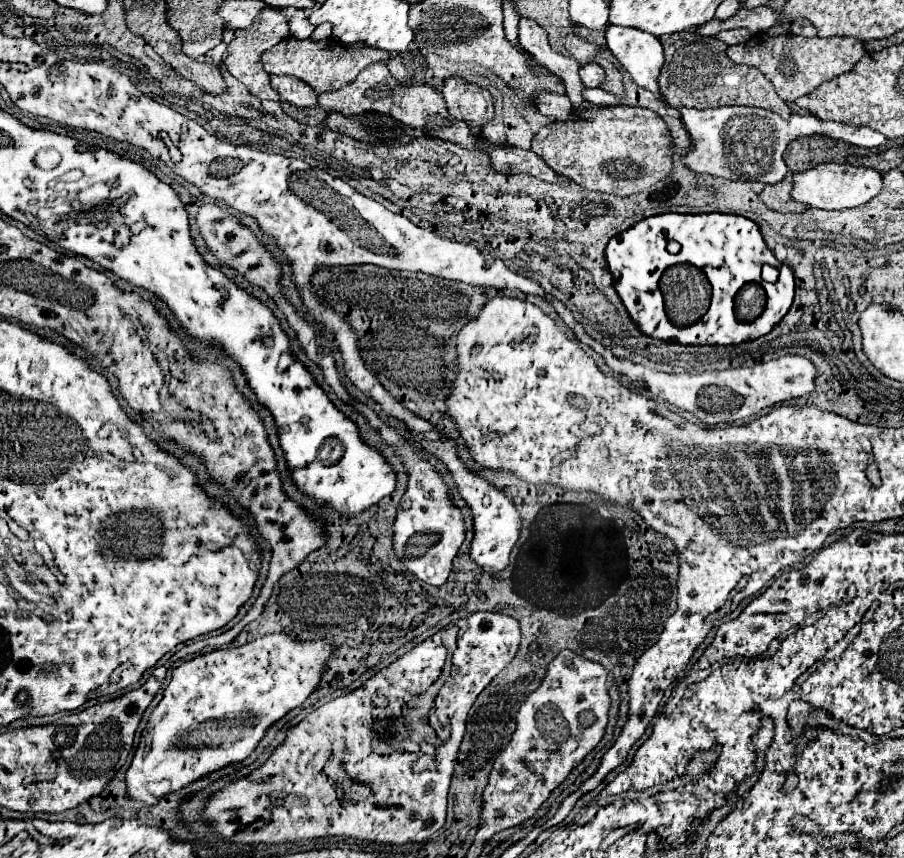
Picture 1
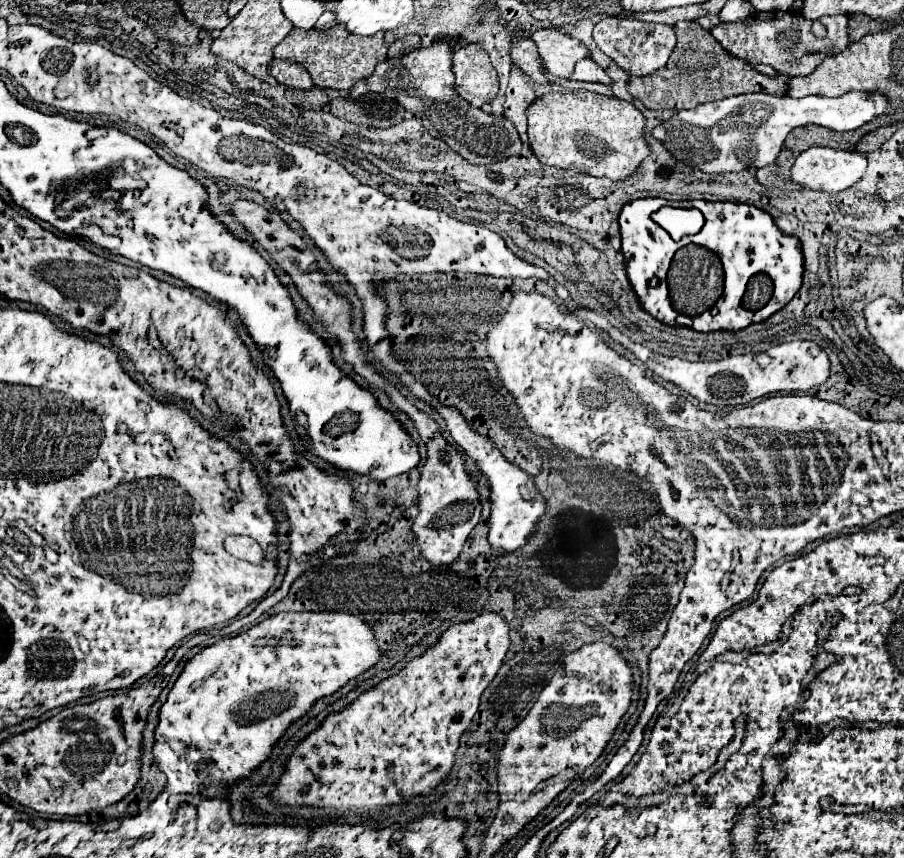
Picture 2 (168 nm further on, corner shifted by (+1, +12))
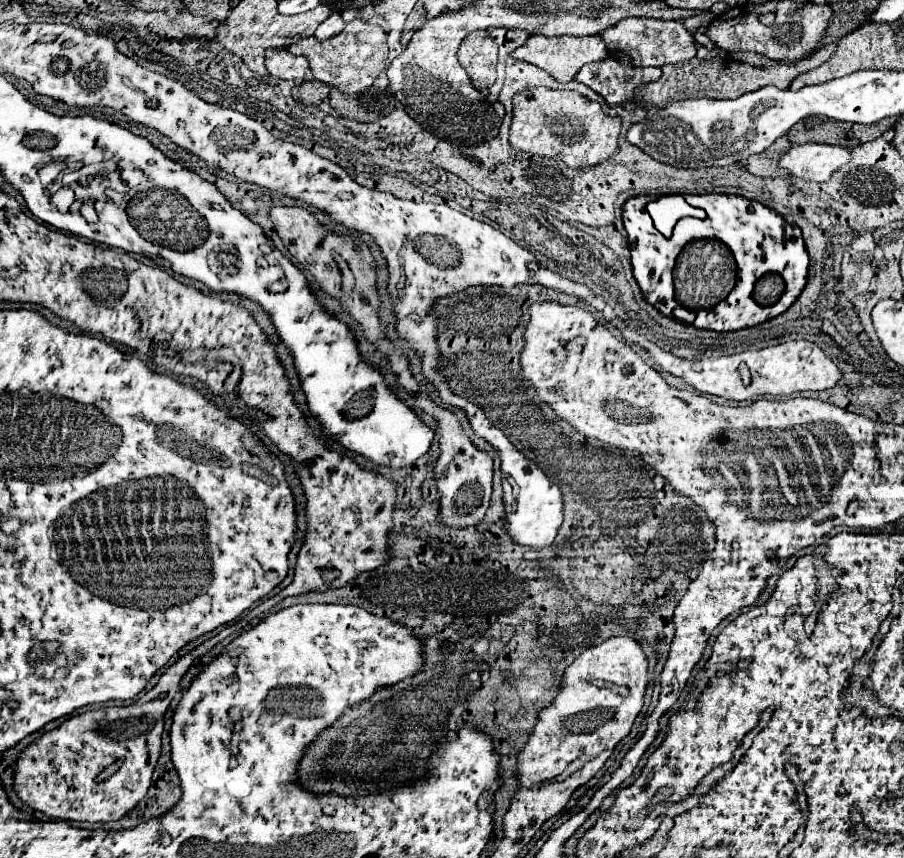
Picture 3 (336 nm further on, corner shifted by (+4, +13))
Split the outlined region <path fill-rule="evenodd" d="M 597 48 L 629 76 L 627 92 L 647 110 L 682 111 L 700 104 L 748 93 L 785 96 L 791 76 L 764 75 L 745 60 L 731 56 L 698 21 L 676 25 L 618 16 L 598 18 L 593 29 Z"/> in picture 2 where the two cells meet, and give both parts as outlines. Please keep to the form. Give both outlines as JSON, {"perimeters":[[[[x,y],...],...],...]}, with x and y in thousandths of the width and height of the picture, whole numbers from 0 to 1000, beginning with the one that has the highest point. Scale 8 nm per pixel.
{"perimeters":[[[[684,19],[662,21],[656,34],[656,45],[660,56],[670,63],[683,78],[691,85],[704,89],[717,89],[725,82],[733,79],[749,50],[746,29],[718,27],[700,21]]],[[[753,24],[746,29],[749,41],[747,57],[733,79],[725,82],[717,89],[704,89],[694,85],[694,107],[704,117],[710,119],[716,128],[746,128],[754,129],[770,126],[774,121],[808,114],[809,112],[827,108],[846,108],[868,112],[872,105],[872,94],[875,89],[861,85],[858,89],[845,87],[834,82],[824,70],[809,65],[788,42],[787,36],[780,35],[772,24]]]]}

